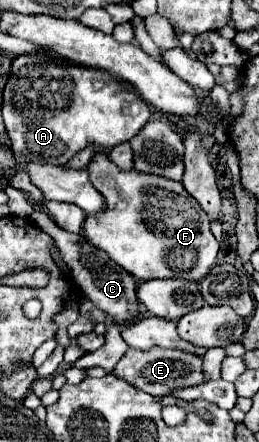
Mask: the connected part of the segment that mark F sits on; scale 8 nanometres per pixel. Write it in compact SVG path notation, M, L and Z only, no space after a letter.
M97 153L93 161L89 163L89 177L91 183L105 195L107 199L107 211L97 215L87 215L83 225L83 235L89 243L93 243L99 249L105 249L105 253L121 265L127 273L135 275L139 281L147 279L189 279L189 281L201 281L209 269L217 263L219 255L219 241L209 231L209 217L193 199L185 187L179 181L171 181L157 175L137 173L137 171L121 171L117 169L105 153Z

